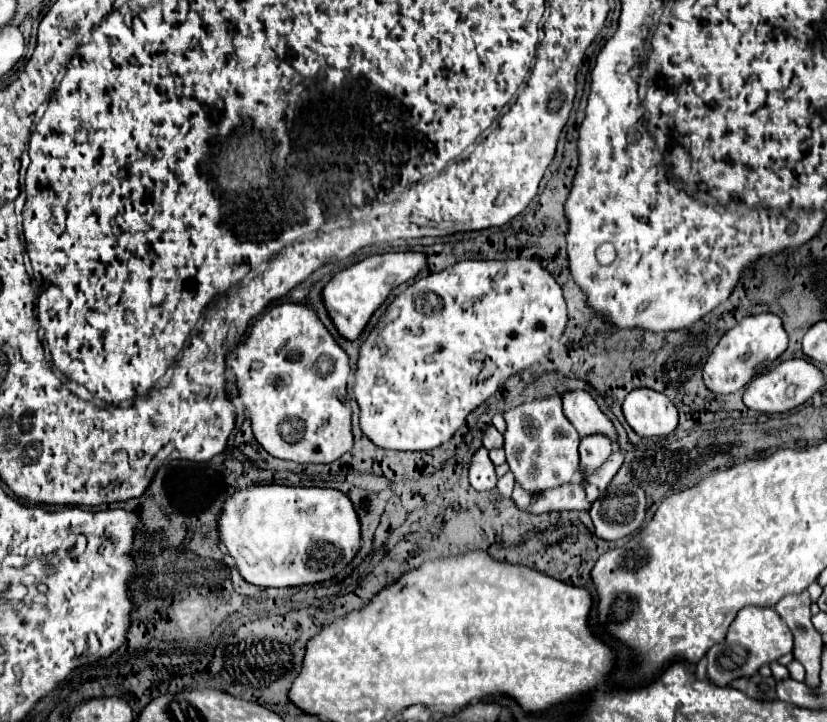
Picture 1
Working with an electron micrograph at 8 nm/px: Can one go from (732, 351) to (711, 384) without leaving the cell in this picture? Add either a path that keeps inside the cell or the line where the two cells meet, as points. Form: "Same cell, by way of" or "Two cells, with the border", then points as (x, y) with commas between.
Same cell, by way of (716, 379)

